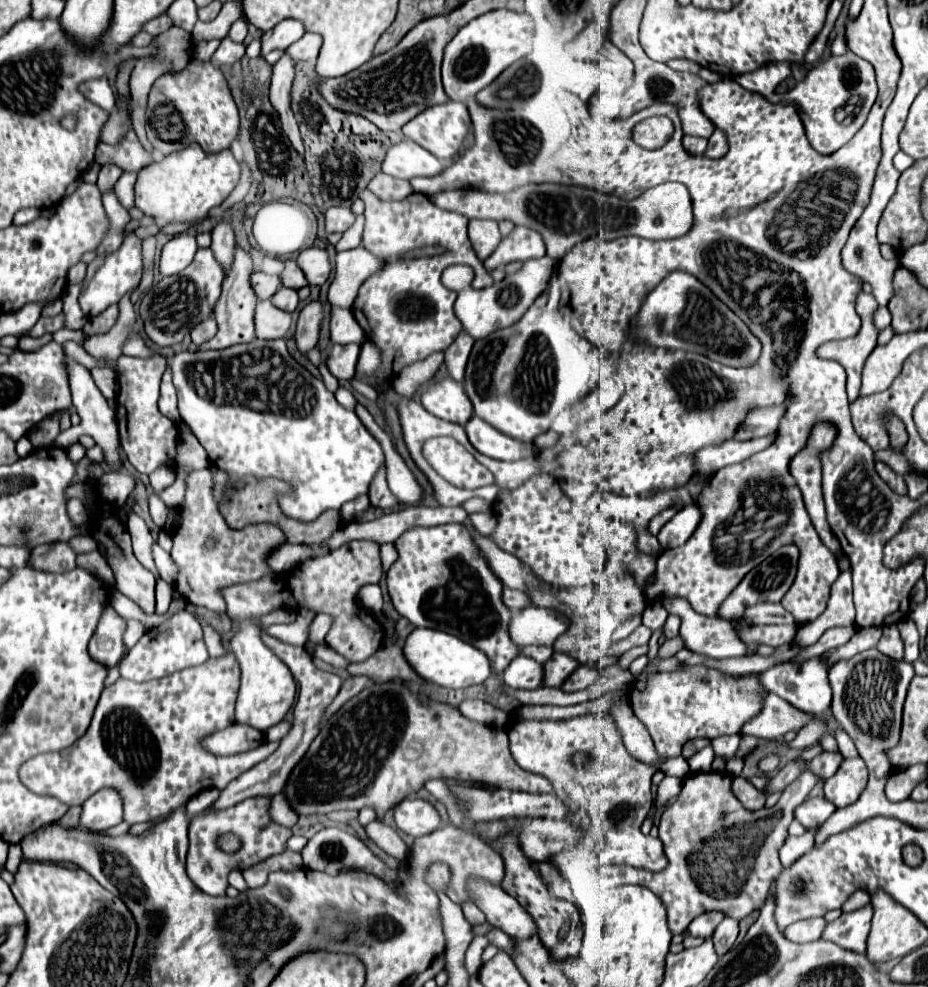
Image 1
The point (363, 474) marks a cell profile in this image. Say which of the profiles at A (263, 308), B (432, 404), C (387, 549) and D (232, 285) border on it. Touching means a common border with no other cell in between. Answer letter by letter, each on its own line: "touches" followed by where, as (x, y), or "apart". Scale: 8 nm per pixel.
A: touches (269, 339)
B: apart
C: apart
D: touches (227, 347)

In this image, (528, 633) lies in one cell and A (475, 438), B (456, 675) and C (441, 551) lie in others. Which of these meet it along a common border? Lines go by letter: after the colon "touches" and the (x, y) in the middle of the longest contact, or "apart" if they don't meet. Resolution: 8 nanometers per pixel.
A: apart
B: apart
C: touches (509, 635)

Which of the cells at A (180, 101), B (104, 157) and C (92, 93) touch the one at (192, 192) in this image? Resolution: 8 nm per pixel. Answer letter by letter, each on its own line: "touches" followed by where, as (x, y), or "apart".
A: touches (208, 152)
B: touches (146, 166)
C: apart

